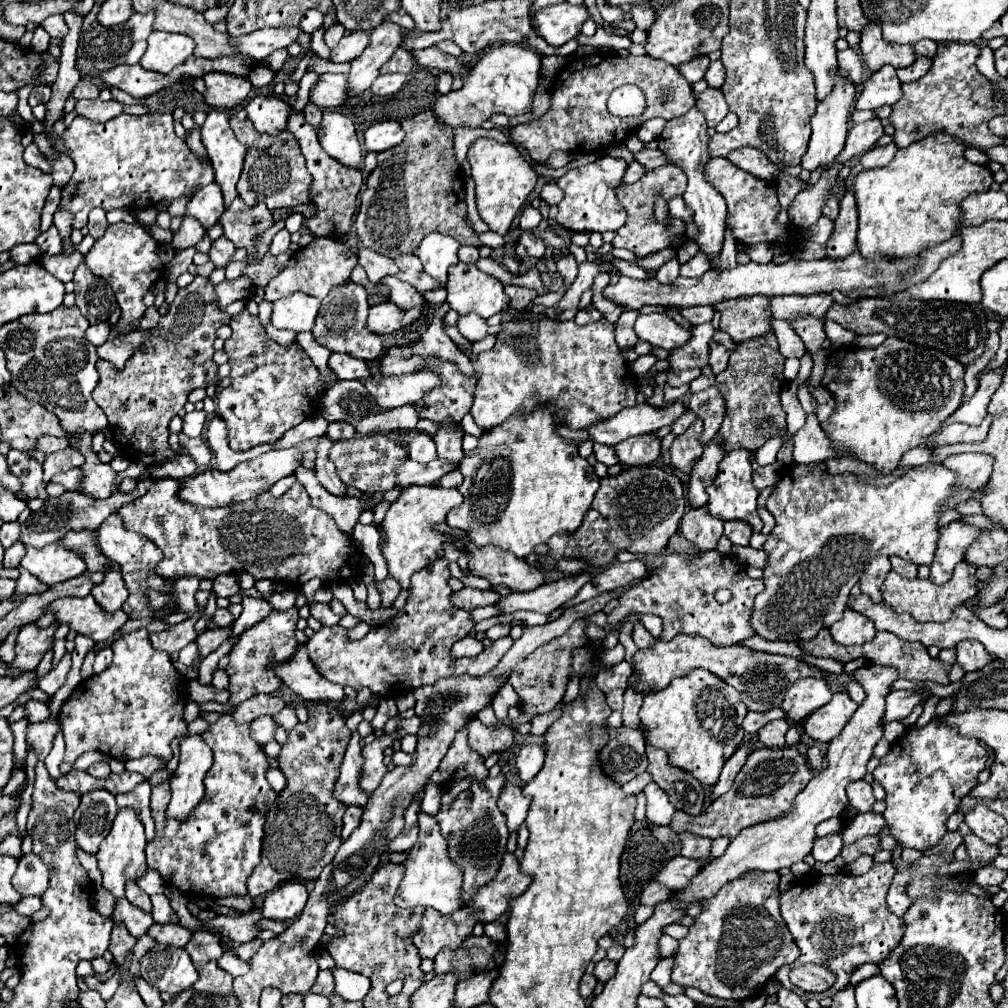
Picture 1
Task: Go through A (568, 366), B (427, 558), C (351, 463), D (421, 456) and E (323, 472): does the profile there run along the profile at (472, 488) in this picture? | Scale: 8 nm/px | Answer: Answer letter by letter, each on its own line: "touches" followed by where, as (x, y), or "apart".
A: touches (528, 410)
B: touches (456, 505)
C: apart
D: apart
E: apart

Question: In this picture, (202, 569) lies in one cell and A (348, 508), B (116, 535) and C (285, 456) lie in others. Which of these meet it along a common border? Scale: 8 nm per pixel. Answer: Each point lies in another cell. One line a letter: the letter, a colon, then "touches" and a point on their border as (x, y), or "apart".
A: touches (322, 509)
B: touches (151, 541)
C: touches (217, 506)

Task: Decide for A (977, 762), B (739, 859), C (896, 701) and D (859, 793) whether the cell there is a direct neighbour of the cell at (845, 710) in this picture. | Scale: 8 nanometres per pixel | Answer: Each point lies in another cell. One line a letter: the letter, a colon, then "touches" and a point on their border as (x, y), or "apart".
A: apart
B: touches (844, 727)
C: apart
D: apart

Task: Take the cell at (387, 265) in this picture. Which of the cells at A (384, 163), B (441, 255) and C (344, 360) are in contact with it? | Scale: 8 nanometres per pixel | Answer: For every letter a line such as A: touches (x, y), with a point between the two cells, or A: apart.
A: touches (377, 251)
B: apart
C: apart

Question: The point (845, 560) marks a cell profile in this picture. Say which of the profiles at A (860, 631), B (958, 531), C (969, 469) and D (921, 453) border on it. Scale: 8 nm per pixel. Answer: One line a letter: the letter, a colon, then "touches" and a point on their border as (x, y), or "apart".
A: touches (838, 619)
B: touches (935, 546)
C: touches (955, 477)
D: touches (922, 464)

